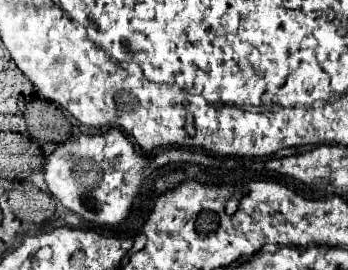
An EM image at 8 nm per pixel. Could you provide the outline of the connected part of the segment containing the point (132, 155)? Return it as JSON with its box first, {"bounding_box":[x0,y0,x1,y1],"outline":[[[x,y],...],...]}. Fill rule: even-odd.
{"bounding_box":[44,129,148,225],"outline":[[[108,129],[102,135],[80,135],[58,147],[44,165],[48,191],[70,211],[96,225],[120,225],[128,219],[134,199],[144,183],[148,159],[138,155],[134,145],[120,129]]]}

